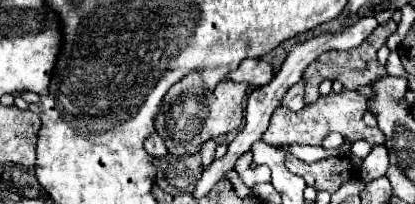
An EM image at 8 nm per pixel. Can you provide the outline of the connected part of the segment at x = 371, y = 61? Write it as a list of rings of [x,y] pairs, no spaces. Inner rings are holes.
[[[387,20],[383,24],[379,24],[357,48],[351,48],[351,50],[345,50],[345,52],[337,52],[337,50],[329,50],[329,52],[323,52],[321,58],[317,58],[313,64],[309,64],[309,68],[305,70],[303,78],[307,82],[307,88],[305,88],[305,104],[311,104],[317,100],[317,92],[319,92],[319,84],[321,80],[329,78],[329,80],[339,80],[347,90],[355,90],[357,86],[363,86],[363,84],[371,84],[373,80],[377,80],[379,76],[385,76],[385,66],[381,66],[377,62],[377,50],[385,44],[385,40],[389,38],[389,34],[393,34],[397,30],[397,24],[393,20]]]

